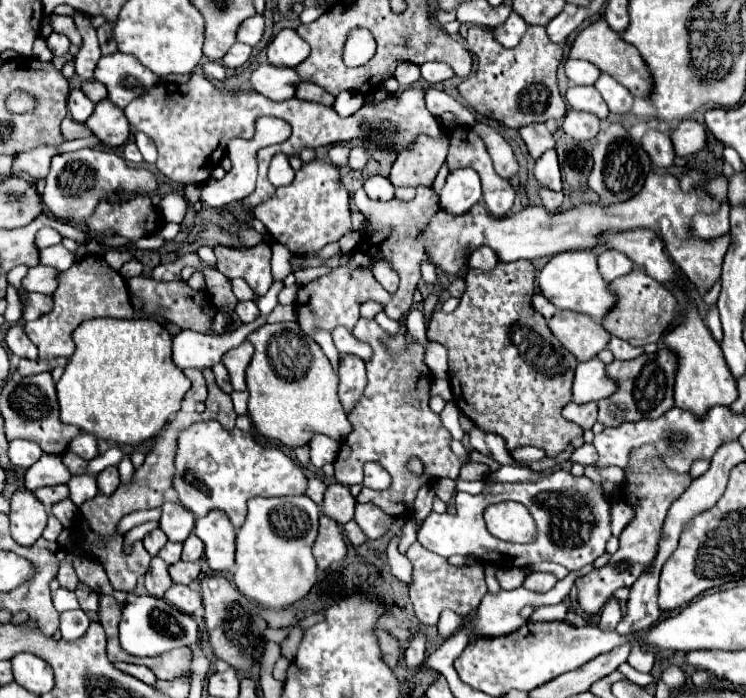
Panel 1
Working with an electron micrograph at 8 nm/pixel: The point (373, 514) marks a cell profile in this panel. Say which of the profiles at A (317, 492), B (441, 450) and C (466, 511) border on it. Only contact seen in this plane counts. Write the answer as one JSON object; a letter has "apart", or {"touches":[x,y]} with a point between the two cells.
{"A":"apart","B":{"touches":[376,506]},"C":"apart"}

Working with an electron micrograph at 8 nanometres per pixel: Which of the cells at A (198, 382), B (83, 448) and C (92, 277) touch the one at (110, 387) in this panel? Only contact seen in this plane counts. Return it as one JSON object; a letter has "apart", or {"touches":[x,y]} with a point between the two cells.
{"A":{"touches":[188,380]},"B":{"touches":[90,434]},"C":{"touches":[92,318]}}

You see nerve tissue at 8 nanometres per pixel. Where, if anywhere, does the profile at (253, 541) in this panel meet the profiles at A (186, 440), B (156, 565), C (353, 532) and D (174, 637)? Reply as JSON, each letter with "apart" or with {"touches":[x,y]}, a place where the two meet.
{"A":{"touches":[267,497]},"B":"apart","C":"apart","D":"apart"}

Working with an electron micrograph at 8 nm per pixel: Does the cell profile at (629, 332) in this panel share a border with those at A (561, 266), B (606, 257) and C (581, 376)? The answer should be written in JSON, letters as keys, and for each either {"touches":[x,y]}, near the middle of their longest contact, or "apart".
{"A":{"touches":[612,305]},"B":{"touches":[622,276]},"C":"apart"}

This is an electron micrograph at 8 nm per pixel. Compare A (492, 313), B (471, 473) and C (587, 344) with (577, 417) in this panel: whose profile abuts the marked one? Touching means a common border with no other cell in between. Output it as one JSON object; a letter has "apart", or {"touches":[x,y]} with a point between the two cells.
{"A":{"touches":[570,420]},"B":"apart","C":"apart"}

